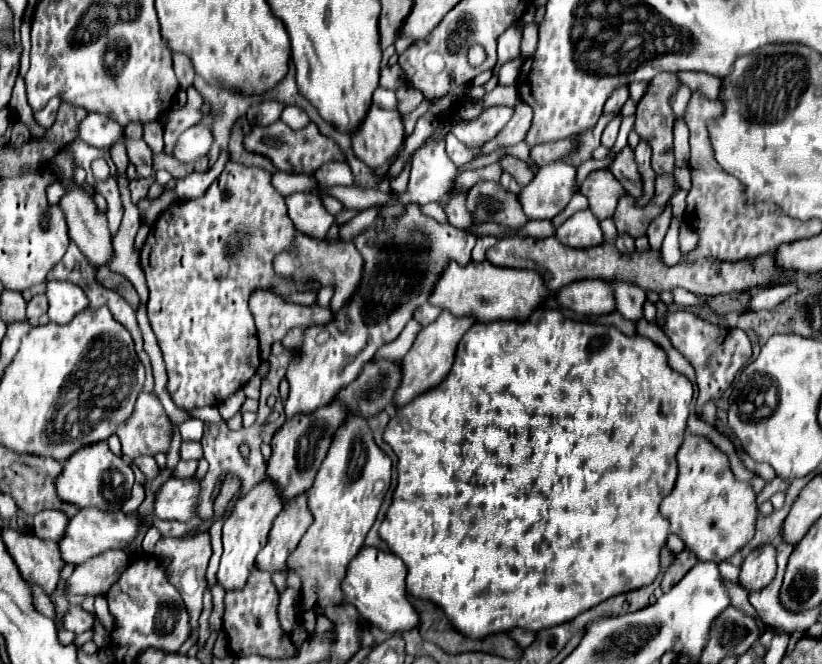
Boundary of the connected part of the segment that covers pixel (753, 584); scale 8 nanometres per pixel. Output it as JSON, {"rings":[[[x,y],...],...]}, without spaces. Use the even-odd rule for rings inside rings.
{"rings":[[[764,544],[746,556],[740,568],[740,586],[748,594],[758,592],[772,582],[774,574],[776,574],[776,548],[772,544]]]}

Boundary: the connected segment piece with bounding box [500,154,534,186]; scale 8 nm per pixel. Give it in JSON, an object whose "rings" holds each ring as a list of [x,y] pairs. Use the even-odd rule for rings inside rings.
{"rings":[[[510,154],[500,156],[500,166],[502,166],[504,172],[508,172],[510,176],[514,176],[520,186],[528,184],[532,180],[532,176],[534,176],[534,172],[530,170],[530,166],[526,162],[522,162],[522,160],[518,160],[518,158],[510,156]]]}

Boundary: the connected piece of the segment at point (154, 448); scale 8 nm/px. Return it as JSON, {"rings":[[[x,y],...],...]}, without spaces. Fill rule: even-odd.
{"rings":[[[142,392],[140,398],[136,400],[132,418],[128,418],[128,422],[124,422],[124,426],[120,426],[116,434],[122,442],[122,454],[126,454],[132,460],[138,456],[156,456],[158,452],[168,452],[170,442],[172,442],[172,422],[168,414],[164,412],[164,406],[158,394]]]}

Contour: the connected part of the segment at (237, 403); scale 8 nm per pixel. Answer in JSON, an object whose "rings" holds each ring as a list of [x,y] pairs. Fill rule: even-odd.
{"rings":[[[241,389],[236,393],[232,394],[229,398],[224,400],[222,404],[219,404],[218,409],[224,421],[229,420],[241,409],[242,404],[246,399],[244,391]]]}

